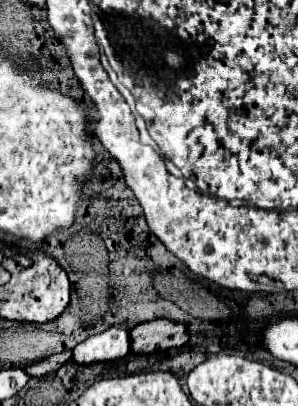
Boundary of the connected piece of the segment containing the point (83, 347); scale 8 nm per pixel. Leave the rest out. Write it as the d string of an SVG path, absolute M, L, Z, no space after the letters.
M110 327L104 333L92 335L72 349L72 361L80 365L112 361L130 353L130 333L122 327Z

